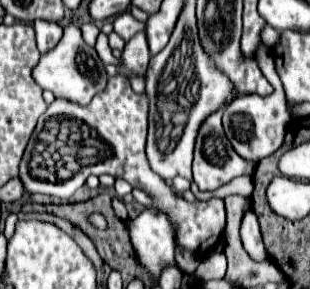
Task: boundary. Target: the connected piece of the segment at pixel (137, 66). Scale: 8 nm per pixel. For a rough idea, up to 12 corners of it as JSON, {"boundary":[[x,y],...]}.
{"boundary":[[146,33],[134,35],[122,53],[126,79],[144,75],[150,61]]}

